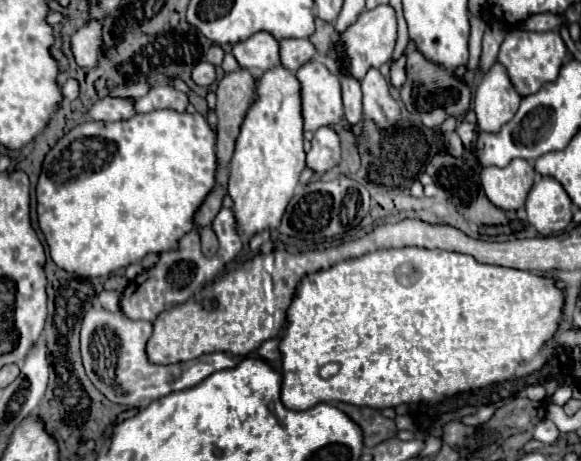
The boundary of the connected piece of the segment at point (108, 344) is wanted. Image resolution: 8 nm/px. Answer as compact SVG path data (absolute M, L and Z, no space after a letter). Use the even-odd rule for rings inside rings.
M92 306L86 310L82 318L82 330L80 330L82 360L84 360L88 378L108 400L116 404L146 408L150 402L174 392L174 380L176 380L176 392L178 392L200 384L204 378L208 378L214 372L236 366L232 356L222 352L208 354L208 358L204 356L204 358L188 360L176 366L154 366L146 360L146 350L144 350L150 334L152 334L150 322L130 320L122 316L120 310L108 312L102 306ZM110 372L112 372L112 378L110 378Z

